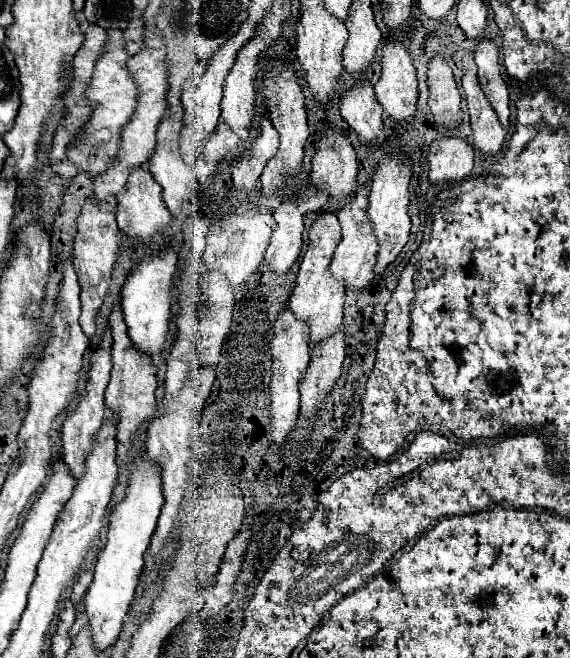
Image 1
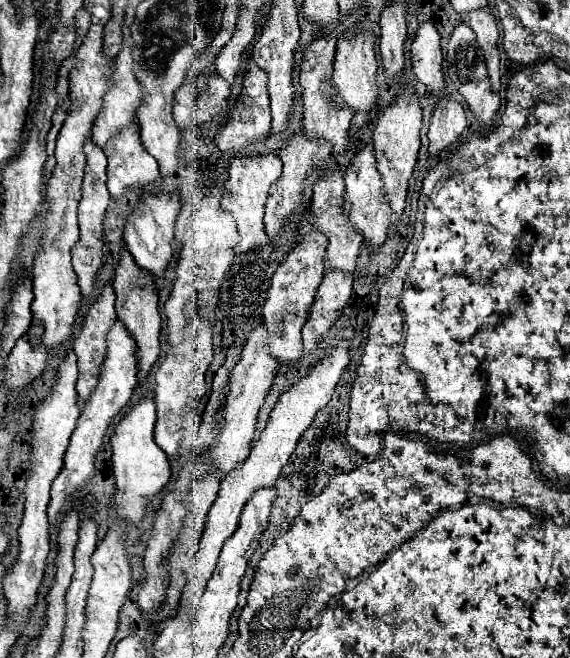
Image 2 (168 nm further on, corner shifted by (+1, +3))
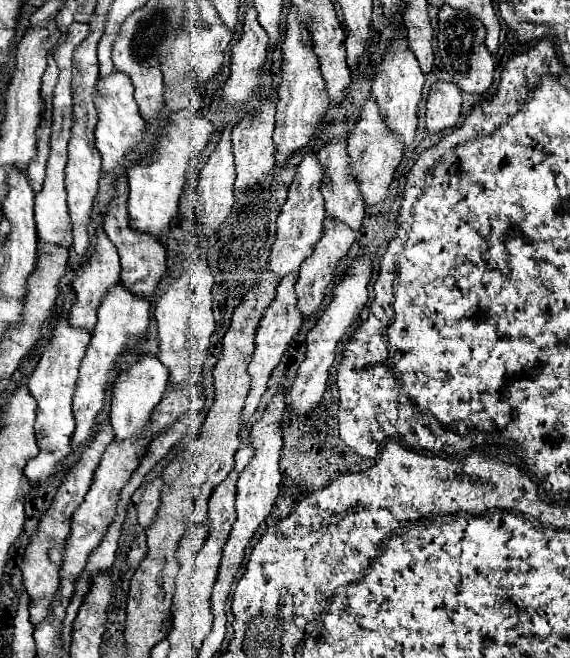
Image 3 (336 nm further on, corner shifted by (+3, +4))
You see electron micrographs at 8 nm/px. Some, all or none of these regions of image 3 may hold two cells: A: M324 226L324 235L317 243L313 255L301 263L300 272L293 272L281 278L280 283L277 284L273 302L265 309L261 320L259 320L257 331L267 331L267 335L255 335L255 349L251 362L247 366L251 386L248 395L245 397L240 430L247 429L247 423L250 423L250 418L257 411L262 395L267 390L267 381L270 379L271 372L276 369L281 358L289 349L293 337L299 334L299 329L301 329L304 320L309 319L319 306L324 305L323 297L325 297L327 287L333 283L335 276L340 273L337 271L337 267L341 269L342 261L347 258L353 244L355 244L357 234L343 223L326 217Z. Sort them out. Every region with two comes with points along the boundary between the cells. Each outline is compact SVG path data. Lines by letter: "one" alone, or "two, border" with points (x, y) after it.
A: two, border (297, 273), (294, 285), (296, 306), (304, 319)

